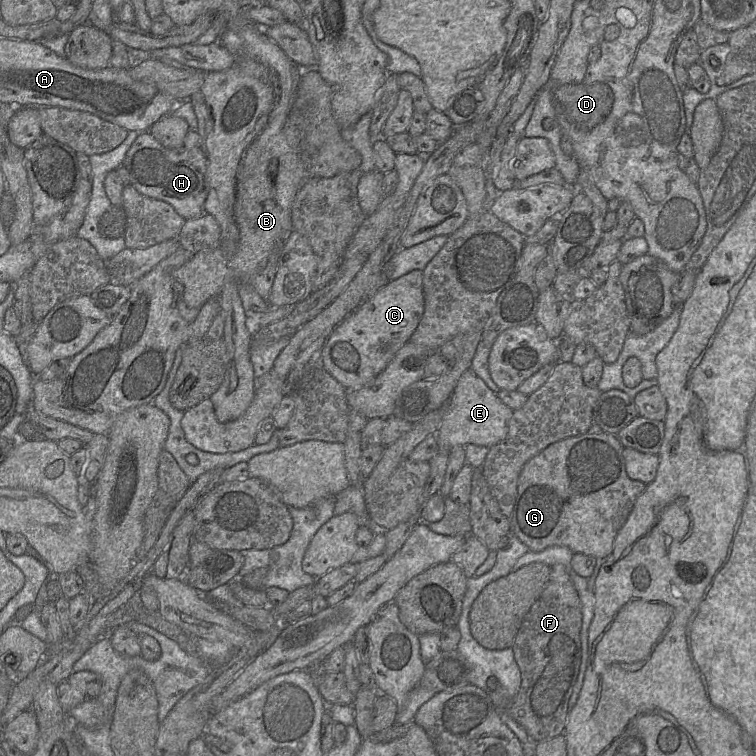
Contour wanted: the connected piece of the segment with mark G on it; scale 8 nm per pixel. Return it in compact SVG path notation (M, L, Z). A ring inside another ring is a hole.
M594 432L555 442L531 458L519 475L516 503L510 517L511 532L534 552L559 545L596 559L608 557L619 530L647 486L628 476L623 449L616 435Z

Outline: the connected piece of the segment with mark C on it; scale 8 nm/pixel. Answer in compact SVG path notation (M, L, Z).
M413 270L362 301L329 335L323 345L320 366L346 390L359 390L371 383L410 341L424 313L423 273Z

